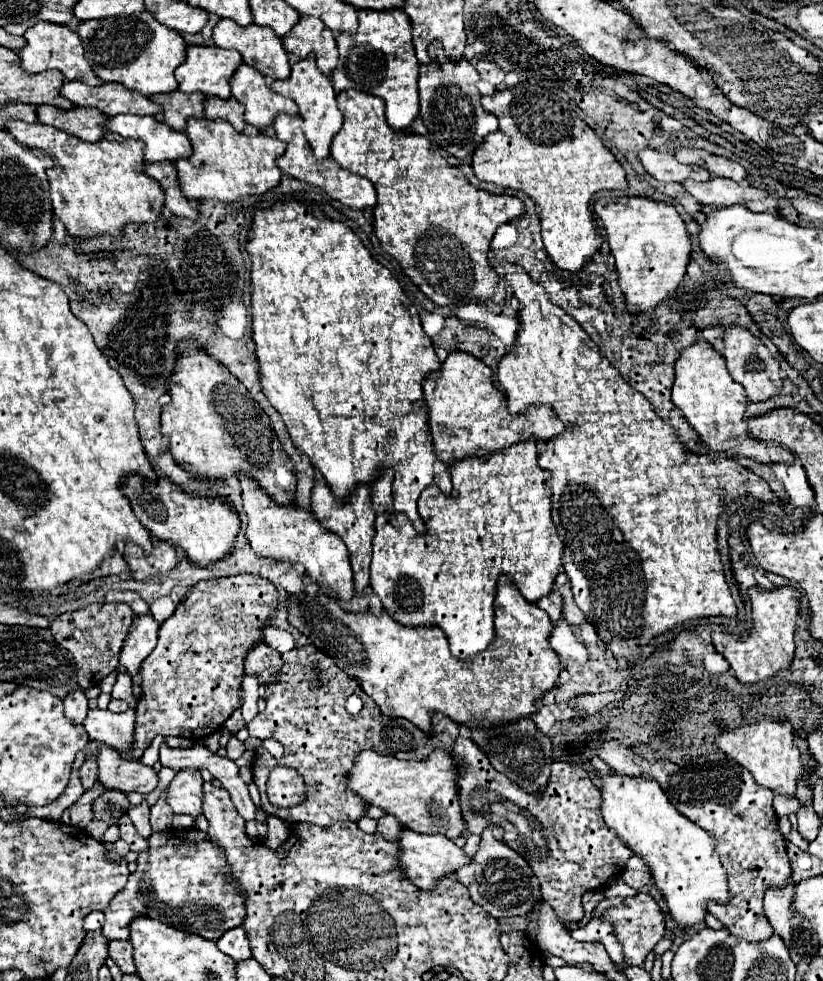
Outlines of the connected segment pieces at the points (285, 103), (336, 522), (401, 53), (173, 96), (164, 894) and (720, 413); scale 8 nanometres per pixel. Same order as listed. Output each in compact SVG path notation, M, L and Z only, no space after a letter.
M241 64L237 74L231 80L233 98L245 106L247 124L255 126L259 132L273 126L277 114L287 112L289 116L297 116L297 104L293 100L275 94L267 88L265 78L247 64Z
M317 482L313 486L313 496L311 496L311 512L315 516L315 520L329 532L337 534L351 556L351 566L353 566L353 574L355 574L355 590L357 594L363 594L365 588L369 586L369 562L371 562L371 540L375 536L375 512L371 508L371 496L369 496L369 488L361 486L357 488L357 492L353 492L353 496L349 496L349 500L341 506L333 500L333 494L329 492L329 486L325 482Z
M399 8L393 12L359 12L359 30L355 34L339 34L337 46L341 64L333 70L333 88L337 92L353 88L383 98L389 126L393 130L409 128L419 114L419 62L411 42L409 16L405 16L405 12Z
M173 90L169 94L153 94L151 100L163 106L159 120L177 132L185 132L189 118L205 116L205 96L201 94L183 94Z
M195 828L153 832L149 836L149 850L141 852L137 860L139 870L129 876L125 888L105 908L101 932L107 940L127 940L129 922L137 914L157 918L207 940L217 940L217 936L243 922L245 906L241 896L237 896L237 888L229 884L229 876L225 876L225 854L213 848L207 834Z
M699 338L693 346L685 348L681 352L681 356L675 362L675 384L673 384L673 404L683 412L683 416L687 418L687 422L693 426L693 430L697 432L701 444L711 452L711 454L727 454L727 456L743 456L743 458L751 458L757 462L765 464L765 444L763 442L755 442L749 432L747 432L747 422L745 422L745 408L747 408L747 396L741 384L737 384L725 366L725 358L719 356L703 338Z

